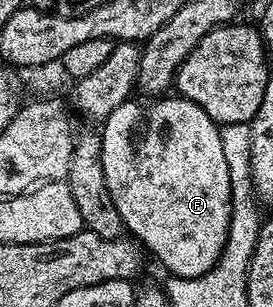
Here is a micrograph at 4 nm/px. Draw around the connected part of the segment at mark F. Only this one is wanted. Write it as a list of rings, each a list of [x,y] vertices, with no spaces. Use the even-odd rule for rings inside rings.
[[[169,97],[158,98],[161,99],[158,103],[149,103],[146,107],[140,107],[139,104],[133,103],[134,101],[126,101],[119,105],[110,116],[106,117],[99,131],[101,156],[103,157],[103,177],[107,177],[107,193],[111,193],[111,201],[115,201],[115,209],[119,209],[119,217],[123,221],[126,232],[149,255],[153,254],[170,271],[168,273],[170,276],[178,279],[194,279],[211,270],[215,261],[219,261],[219,257],[223,253],[231,225],[231,173],[227,169],[227,161],[223,157],[221,127],[214,123],[211,117],[207,117],[207,113],[203,113],[203,109],[199,109],[199,105],[195,105],[191,100],[180,97],[165,98]]]

